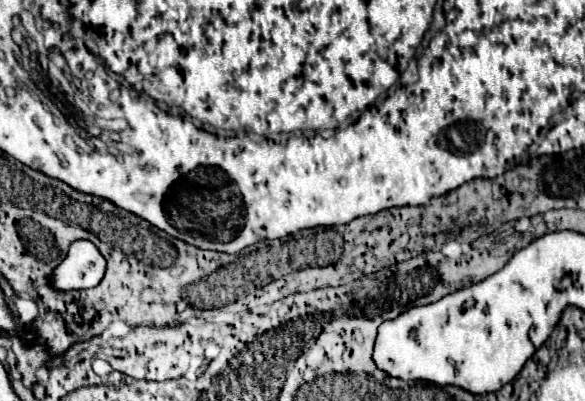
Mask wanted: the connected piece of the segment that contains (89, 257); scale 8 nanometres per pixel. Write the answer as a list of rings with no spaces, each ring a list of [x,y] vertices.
[[[76,240],[70,244],[66,258],[56,268],[60,268],[60,292],[86,290],[102,282],[106,260],[92,242]]]

